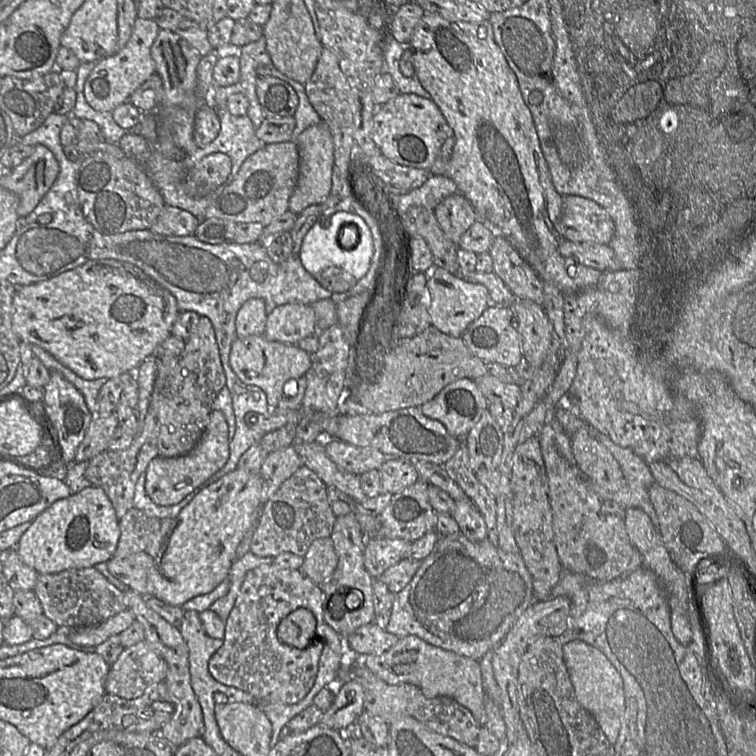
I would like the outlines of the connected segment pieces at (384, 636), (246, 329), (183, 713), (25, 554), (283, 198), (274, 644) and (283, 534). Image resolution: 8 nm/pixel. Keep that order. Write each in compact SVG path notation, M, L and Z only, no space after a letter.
M374 622L368 623L356 629L347 640L347 647L357 656L382 654L393 647L400 637L388 633Z
M261 298L247 300L236 315L237 337L263 334L267 321L266 305Z
M130 589L125 591L123 596L127 609L134 613L135 621L139 622L144 629L144 641L167 665L166 690L168 689L170 695L169 703L173 705L173 712L169 721L160 729L159 734L174 748L177 748L193 738L202 736L204 730L202 709L191 686L188 646L176 627L146 605L145 597Z
M95 486L57 500L30 524L15 547L24 564L39 575L93 567L113 557L120 537L119 520L108 496Z
M295 141L266 144L250 155L234 179L211 201L203 218L223 218L235 223L259 222L267 226L289 210L289 199L299 175L299 152Z
M263 564L247 572L240 587L235 604L225 620L223 645L212 655L208 670L218 682L248 692L262 702L295 704L312 689L319 669L323 646L313 642L305 649L288 646L277 638L277 627L291 612L305 608L310 610L316 620L316 629L322 633L322 626L328 625L323 618L325 595L320 585L304 576L299 570L282 569L274 564Z
M301 466L286 479L275 494L261 507L251 545L250 552L259 557L274 558L282 553L292 553L304 557L311 544L323 537L330 537L337 517L327 499L328 487L315 472Z

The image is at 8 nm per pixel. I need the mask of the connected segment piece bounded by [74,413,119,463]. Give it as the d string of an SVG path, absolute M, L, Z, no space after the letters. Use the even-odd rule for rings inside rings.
M114 413L107 416L94 416L76 450L74 462L88 462L107 450L109 441L118 426L118 419Z

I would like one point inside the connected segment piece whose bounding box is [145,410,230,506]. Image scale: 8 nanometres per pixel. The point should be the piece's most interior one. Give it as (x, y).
(168, 481)

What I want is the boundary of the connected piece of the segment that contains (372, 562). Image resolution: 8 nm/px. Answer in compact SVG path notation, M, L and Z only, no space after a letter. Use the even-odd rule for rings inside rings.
M375 537L366 539L363 563L373 578L379 578L389 567L406 558L411 543L403 539Z

